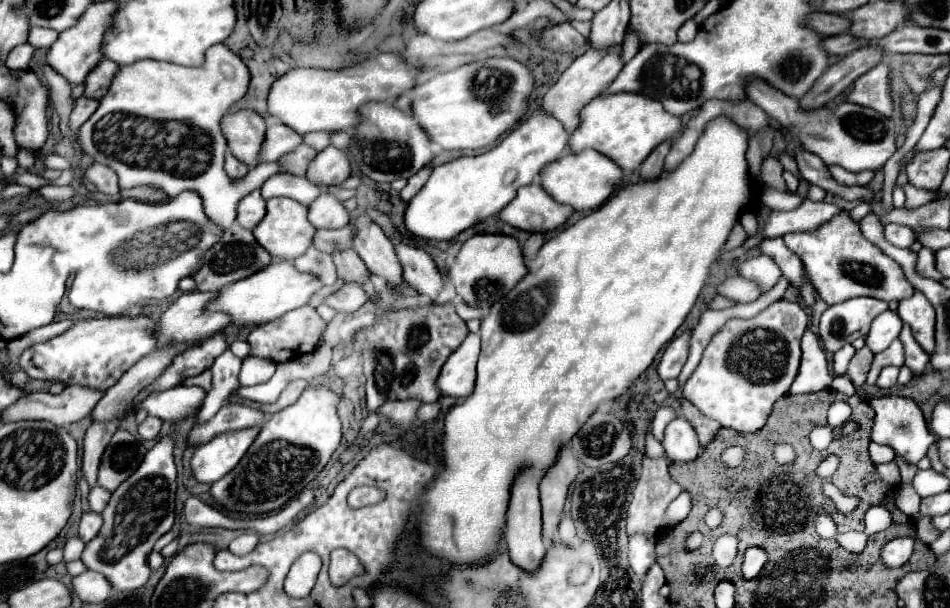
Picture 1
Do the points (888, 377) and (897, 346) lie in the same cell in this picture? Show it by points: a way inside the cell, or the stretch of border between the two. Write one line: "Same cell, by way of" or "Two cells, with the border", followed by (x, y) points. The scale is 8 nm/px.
Two cells, with the border (875, 388), (877, 380), (879, 379), (879, 374), (881, 374), (881, 370), (885, 366), (898, 366), (900, 369)

